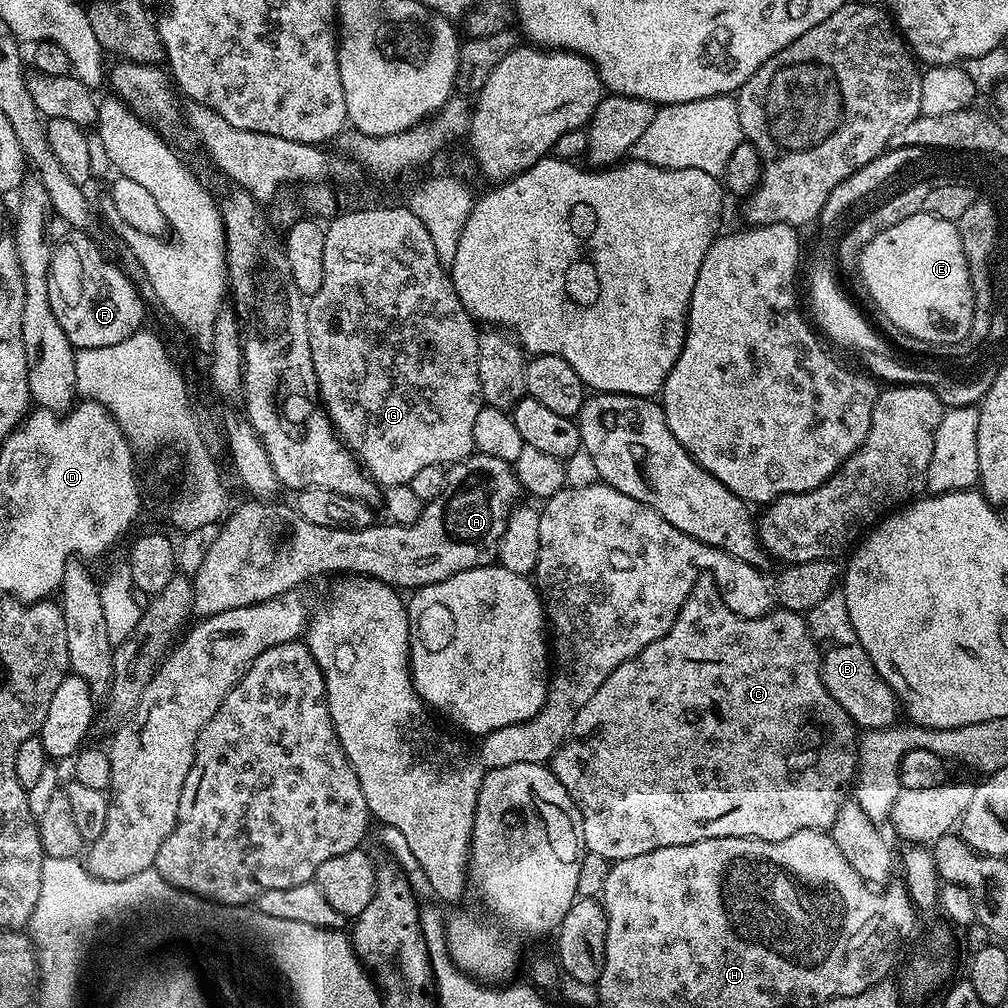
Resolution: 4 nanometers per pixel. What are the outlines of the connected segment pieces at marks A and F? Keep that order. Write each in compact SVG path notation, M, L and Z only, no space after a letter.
M476 452L445 471L444 485L438 498L425 503L422 514L418 514L418 522L413 524L373 522L367 528L331 528L306 521L296 512L295 507L272 504L276 502L264 498L245 499L245 504L238 505L233 512L231 509L223 517L219 525L220 533L209 542L208 549L196 568L196 576L191 577L192 612L203 618L222 610L266 602L266 598L299 589L303 580L322 572L359 574L364 578L381 580L383 584L389 584L397 590L415 590L434 582L442 582L471 568L489 567L496 560L498 542L506 530L508 513L516 502L512 500L519 496L522 496L522 489L513 465L502 462L502 458L490 458Z
M72 230L67 234L65 240L57 239L52 249L48 285L54 318L58 318L58 326L66 330L66 338L70 338L73 348L114 346L114 342L139 333L146 306L134 284L122 269L100 253L89 233Z

